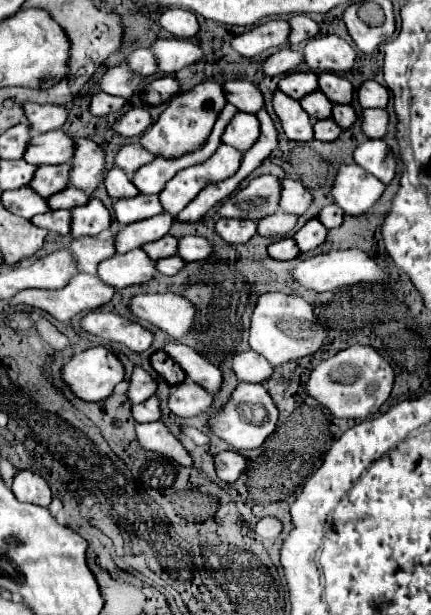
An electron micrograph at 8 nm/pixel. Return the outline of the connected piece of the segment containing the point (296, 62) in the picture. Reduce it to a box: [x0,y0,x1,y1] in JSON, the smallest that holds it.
[263,49,305,75]

